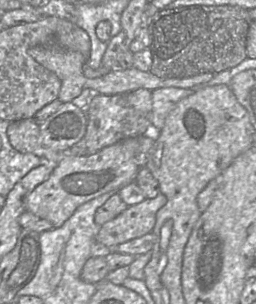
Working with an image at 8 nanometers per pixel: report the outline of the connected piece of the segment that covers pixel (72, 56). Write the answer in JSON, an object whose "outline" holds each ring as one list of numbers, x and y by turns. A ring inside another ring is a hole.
{"outline":[[44,44,30,48,29,55,60,79,61,88,57,98,60,102,72,102,81,94,86,81,83,73,86,59,80,52,58,44]]}

